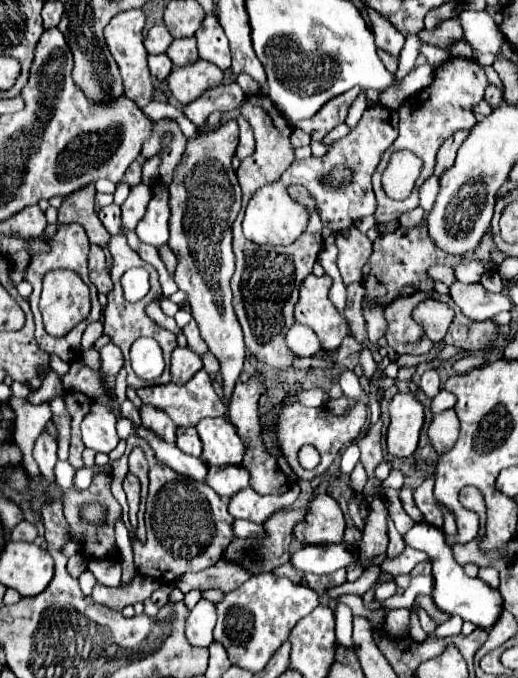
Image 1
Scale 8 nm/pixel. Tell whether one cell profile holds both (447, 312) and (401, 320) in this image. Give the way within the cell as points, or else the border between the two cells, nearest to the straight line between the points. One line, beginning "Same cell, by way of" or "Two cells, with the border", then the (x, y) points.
Two cells, with the border (426, 298), (414, 308), (412, 318), (422, 326), (424, 334), (435, 343)

